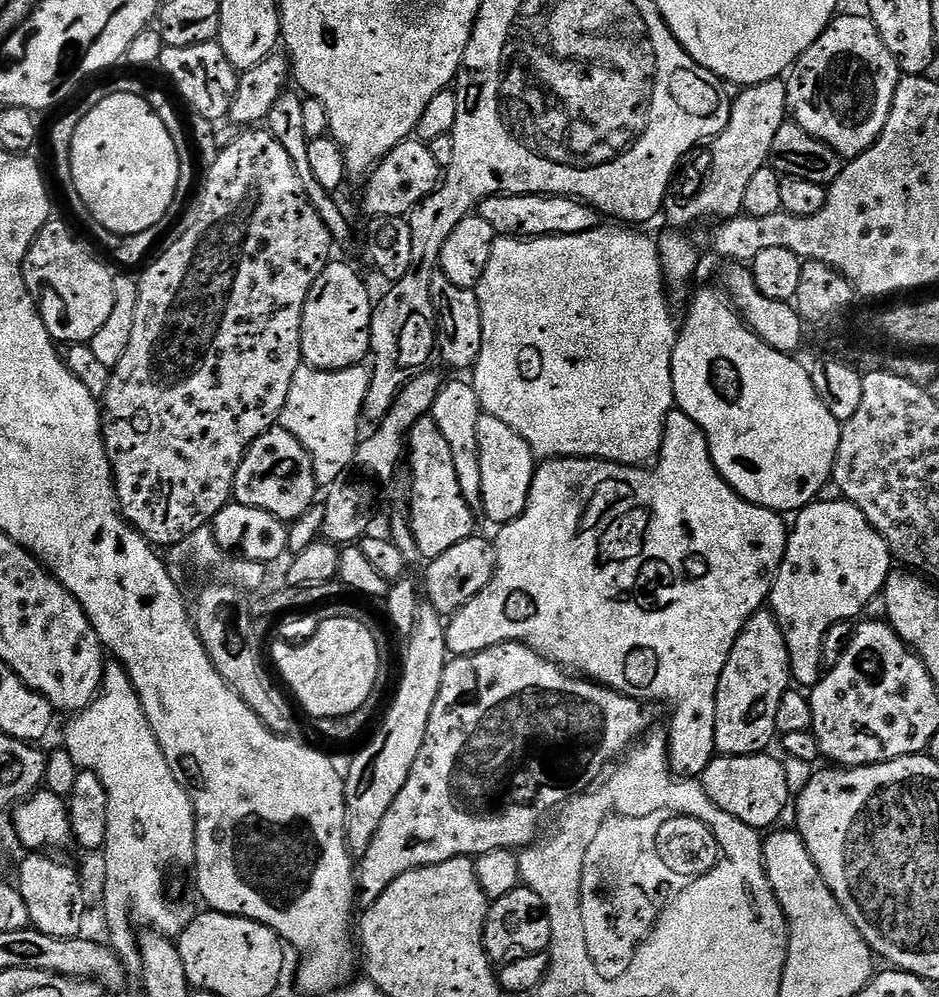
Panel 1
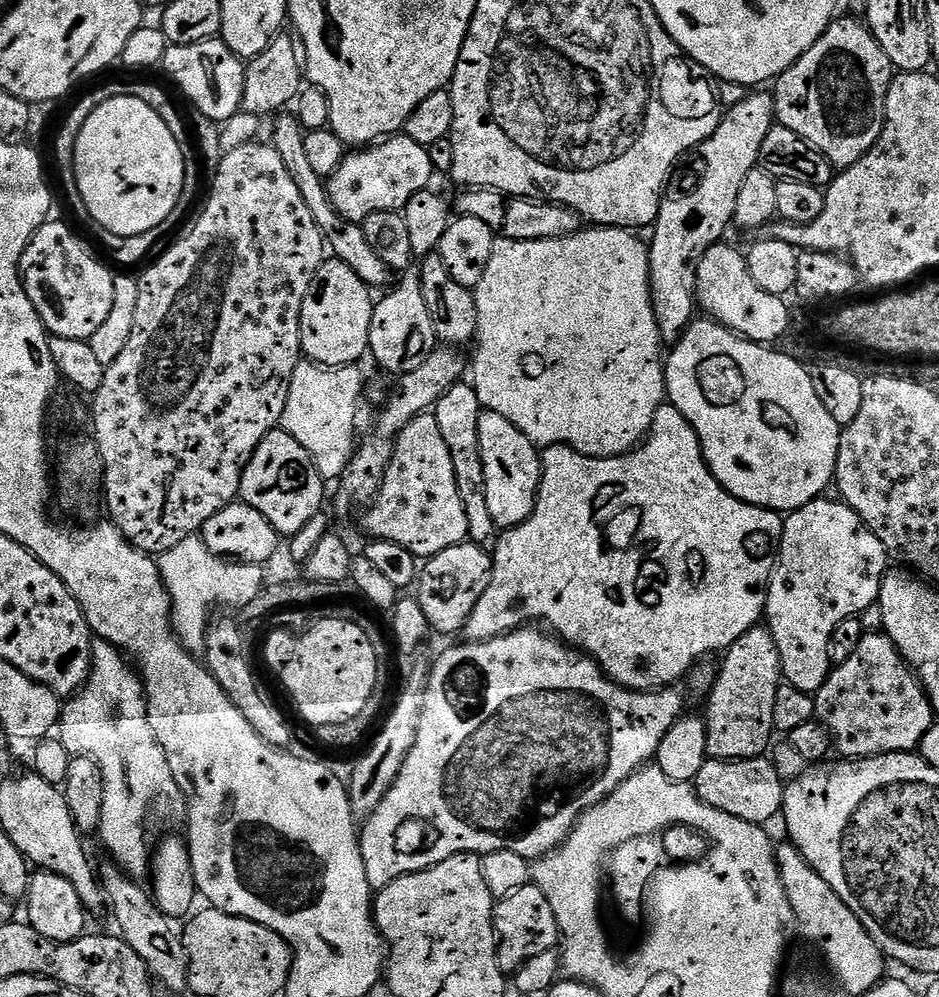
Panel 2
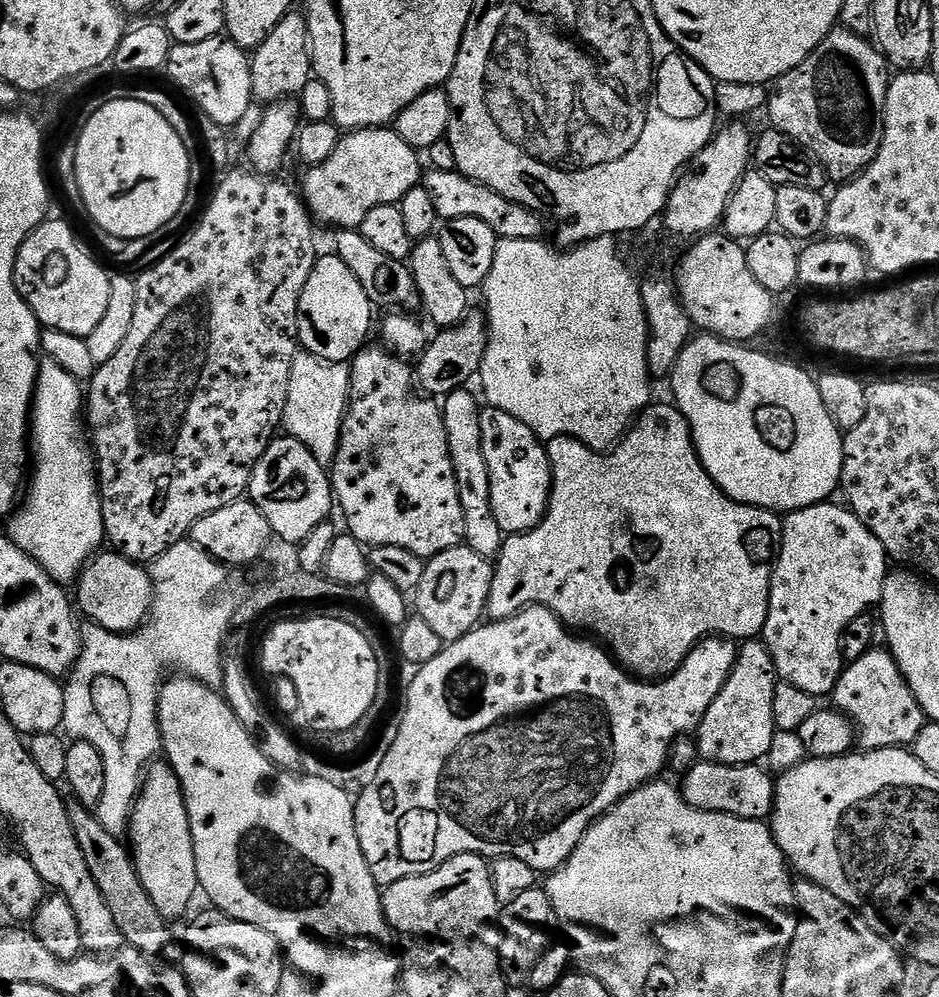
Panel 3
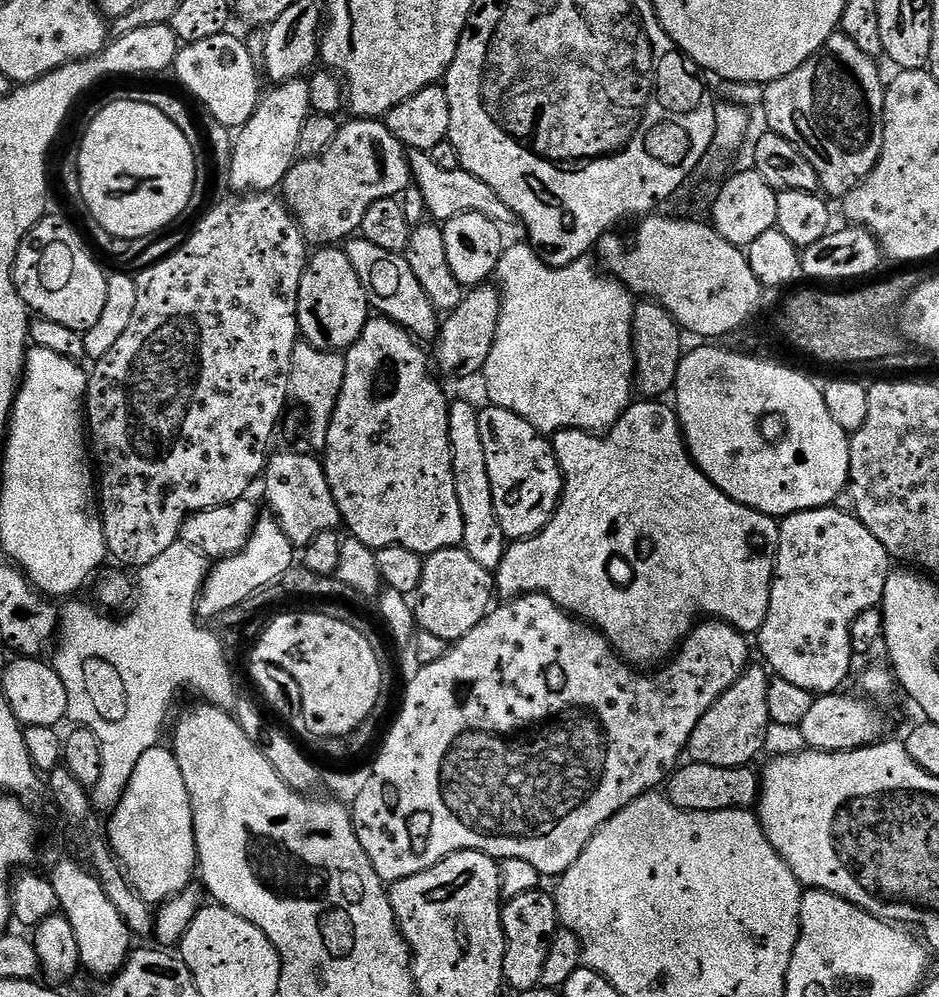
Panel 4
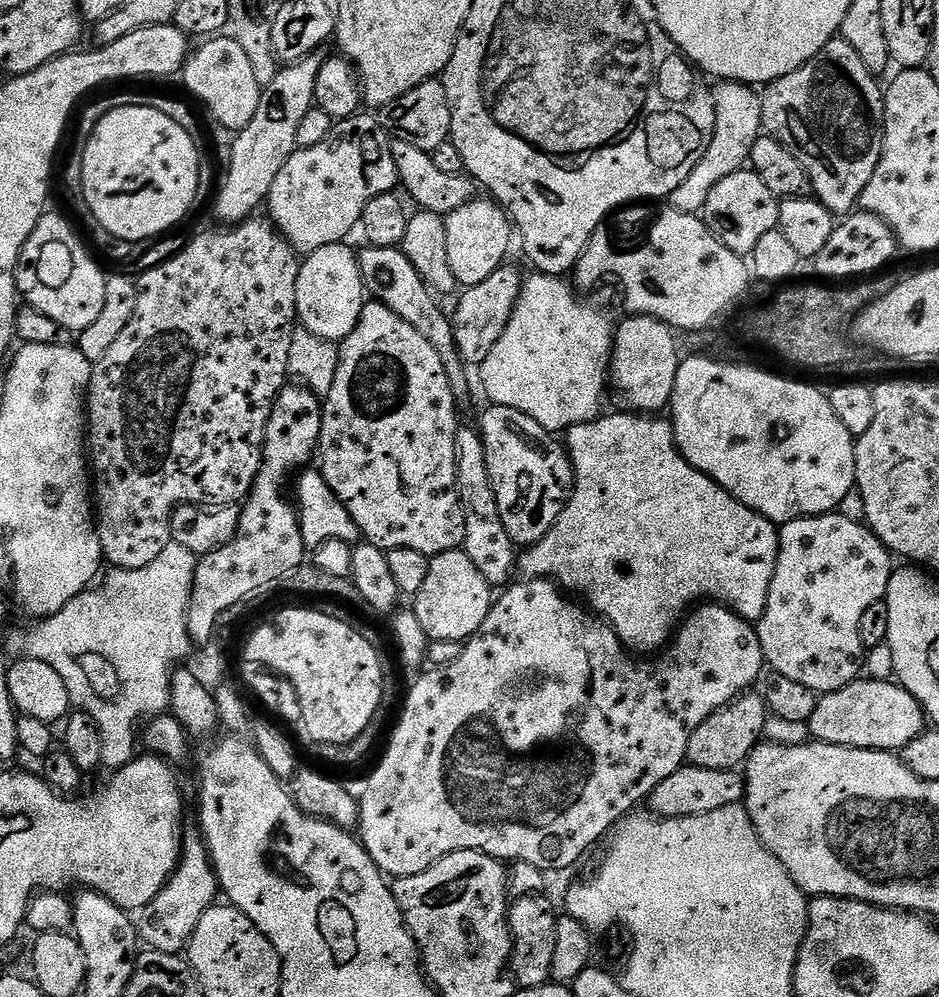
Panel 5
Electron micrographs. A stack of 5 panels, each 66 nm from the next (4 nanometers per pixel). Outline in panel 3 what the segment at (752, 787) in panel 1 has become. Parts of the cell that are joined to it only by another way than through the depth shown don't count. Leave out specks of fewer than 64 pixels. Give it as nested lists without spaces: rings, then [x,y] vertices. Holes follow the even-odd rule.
[[[700,760],[693,763],[692,769],[683,773],[682,780],[682,795],[685,802],[703,812],[717,812],[762,821],[767,821],[772,815],[776,780],[773,773],[759,763],[715,764],[709,760]]]

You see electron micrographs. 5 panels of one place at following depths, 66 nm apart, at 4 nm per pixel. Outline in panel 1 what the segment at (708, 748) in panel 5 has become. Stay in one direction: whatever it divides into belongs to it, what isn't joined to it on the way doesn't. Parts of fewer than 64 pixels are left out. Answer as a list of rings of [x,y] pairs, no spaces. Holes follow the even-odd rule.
[[[761,610],[754,613],[746,622],[742,634],[730,650],[730,658],[720,675],[716,691],[716,751],[721,756],[759,756],[767,753],[772,739],[777,739],[776,719],[778,702],[782,694],[790,690],[790,654],[786,650],[786,638],[771,611]]]

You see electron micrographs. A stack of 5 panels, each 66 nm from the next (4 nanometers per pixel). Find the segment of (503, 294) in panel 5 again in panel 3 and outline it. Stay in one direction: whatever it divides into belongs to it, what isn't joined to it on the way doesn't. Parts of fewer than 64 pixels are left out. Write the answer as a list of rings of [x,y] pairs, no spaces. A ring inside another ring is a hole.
[[[469,311],[461,324],[437,331],[428,341],[427,348],[420,353],[414,368],[414,380],[421,393],[432,398],[443,398],[452,392],[461,391],[477,379],[482,358],[488,345],[488,318],[483,311]]]

